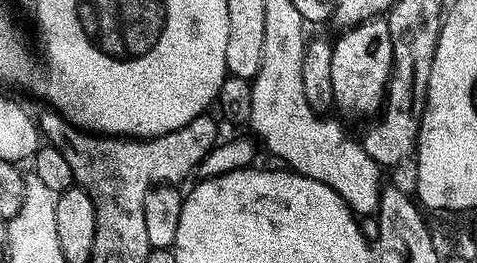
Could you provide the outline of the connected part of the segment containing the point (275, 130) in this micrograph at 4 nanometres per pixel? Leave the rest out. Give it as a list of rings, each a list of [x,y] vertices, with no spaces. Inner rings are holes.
[[[272,17],[264,25],[264,65],[253,80],[252,117],[249,130],[255,131],[257,142],[267,147],[278,159],[283,159],[291,171],[320,181],[340,195],[351,211],[359,217],[377,216],[381,205],[384,182],[383,168],[366,151],[361,142],[346,136],[346,131],[330,117],[314,112],[304,93],[304,59],[308,24],[301,17]]]

